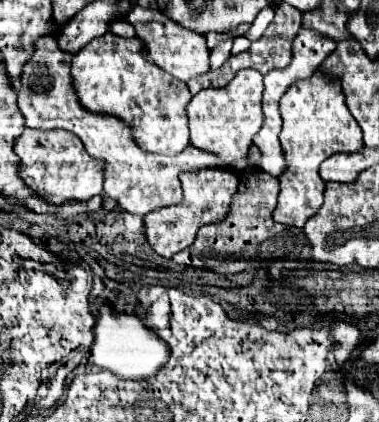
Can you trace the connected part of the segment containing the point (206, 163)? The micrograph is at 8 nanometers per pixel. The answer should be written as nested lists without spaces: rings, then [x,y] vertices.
[[[51,20],[51,32],[41,36],[41,38],[37,38],[37,42],[35,42],[35,58],[29,64],[25,64],[25,68],[23,68],[21,90],[19,90],[19,110],[25,116],[25,124],[31,126],[31,128],[41,128],[41,130],[63,128],[63,130],[69,130],[69,132],[77,134],[81,138],[81,142],[85,144],[87,152],[93,158],[105,160],[105,194],[109,198],[117,200],[123,210],[145,216],[147,212],[153,212],[157,208],[179,204],[181,202],[179,174],[181,172],[199,172],[199,170],[215,168],[215,166],[219,168],[217,154],[189,146],[189,148],[185,148],[185,152],[181,152],[181,158],[173,156],[171,160],[167,160],[161,154],[145,152],[143,148],[139,148],[137,142],[133,140],[131,128],[123,120],[117,120],[117,116],[93,114],[87,108],[81,108],[81,102],[77,100],[77,94],[73,90],[73,76],[71,76],[71,60],[73,60],[73,56],[69,56],[69,52],[61,52],[61,48],[57,48],[57,32],[61,32],[61,28],[65,28],[65,24],[53,24],[53,20]]]

